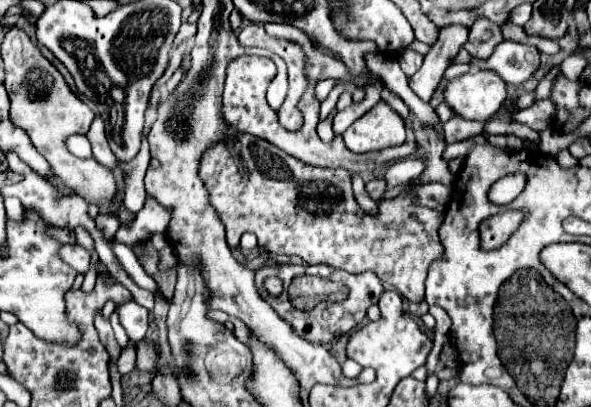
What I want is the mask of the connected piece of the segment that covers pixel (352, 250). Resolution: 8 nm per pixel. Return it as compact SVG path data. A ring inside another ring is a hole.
M229 133L225 143L213 143L213 147L209 147L209 151L201 157L199 175L209 191L211 207L225 225L229 247L237 247L241 235L249 231L255 233L259 245L267 247L271 253L297 255L309 265L325 263L347 273L373 271L383 283L395 287L407 301L419 303L425 299L425 277L429 265L443 255L443 245L437 237L443 213L417 205L413 191L403 191L393 199L379 201L377 215L369 215L359 207L353 195L351 175L345 169L321 169L307 165L287 155L273 143L245 133Z

